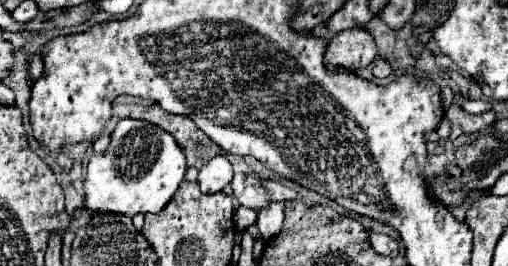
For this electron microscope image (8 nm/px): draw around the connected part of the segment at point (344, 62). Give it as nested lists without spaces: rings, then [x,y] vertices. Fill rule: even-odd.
[[[364,28],[338,32],[326,50],[328,66],[344,66],[348,70],[368,66],[378,54],[374,36]]]

